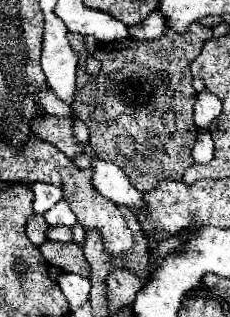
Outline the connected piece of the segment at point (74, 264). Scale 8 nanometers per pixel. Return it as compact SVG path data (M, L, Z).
M44 242L40 246L40 252L42 252L42 256L46 258L48 264L60 268L62 272L76 272L84 278L90 276L90 264L86 262L82 248L74 242L70 242L70 244Z

